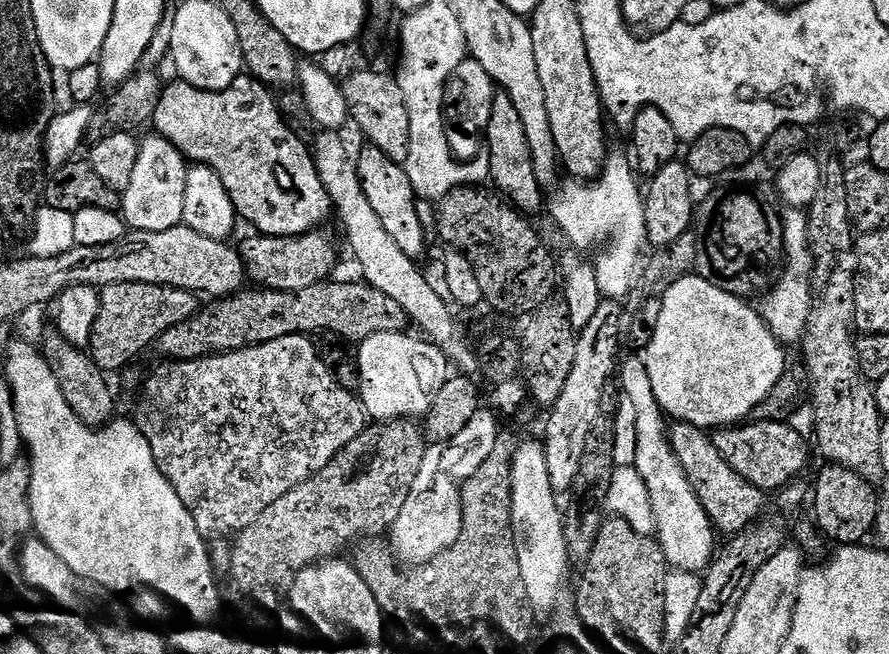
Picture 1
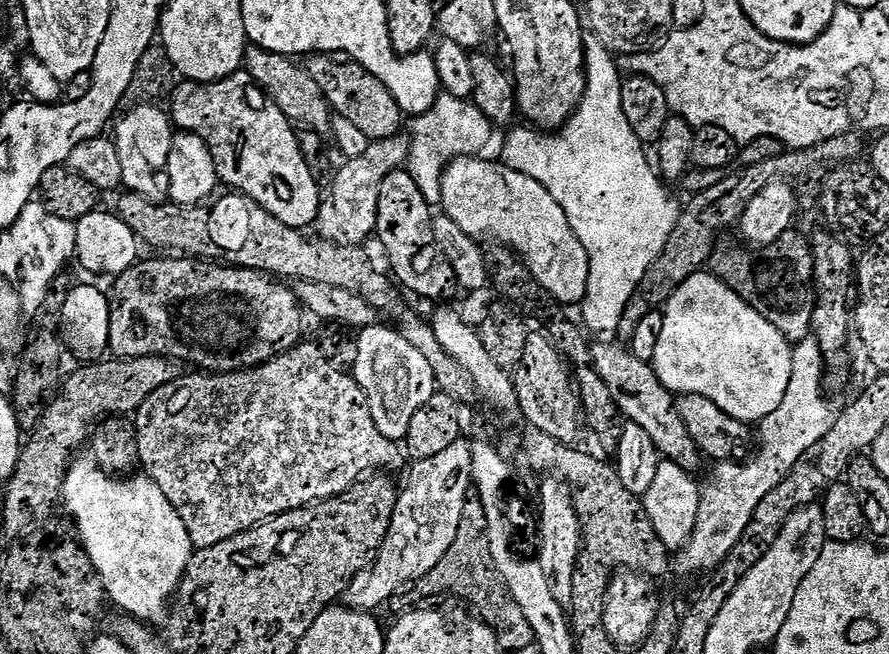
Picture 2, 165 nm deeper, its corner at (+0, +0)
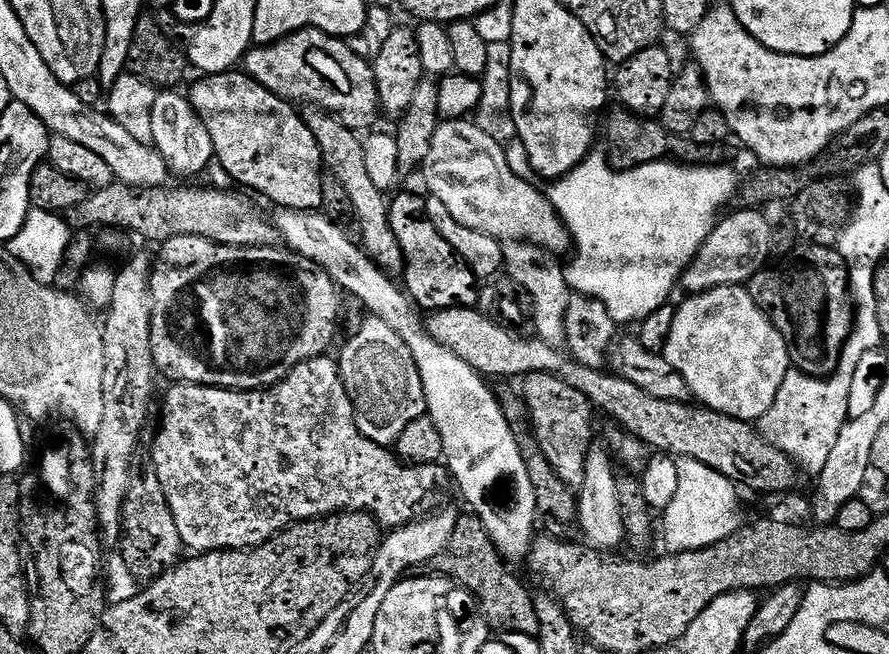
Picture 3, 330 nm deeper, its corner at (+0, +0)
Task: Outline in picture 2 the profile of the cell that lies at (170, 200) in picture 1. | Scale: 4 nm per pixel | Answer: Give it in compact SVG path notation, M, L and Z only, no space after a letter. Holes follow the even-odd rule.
M147 104L125 111L115 121L117 124L114 133L118 159L122 166L123 187L157 202L168 196L168 159L174 135L174 125L169 113L162 109L163 107Z

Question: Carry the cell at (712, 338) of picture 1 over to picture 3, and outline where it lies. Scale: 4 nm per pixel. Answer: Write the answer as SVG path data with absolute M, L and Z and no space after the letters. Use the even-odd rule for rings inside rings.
M718 286L709 292L689 295L678 304L674 326L662 353L665 365L669 364L684 379L684 384L697 396L703 407L728 416L731 420L758 422L774 406L778 390L790 371L789 347L764 311L752 301L744 286Z

